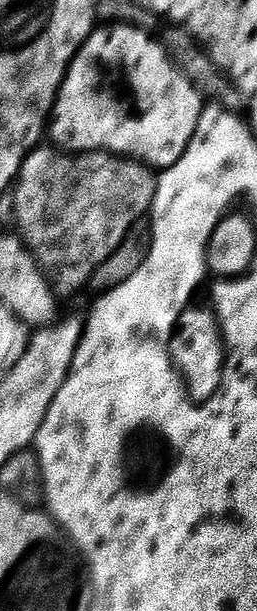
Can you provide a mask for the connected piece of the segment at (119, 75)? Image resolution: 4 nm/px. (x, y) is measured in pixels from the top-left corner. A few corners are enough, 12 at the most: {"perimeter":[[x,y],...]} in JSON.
{"perimeter":[[107,24],[49,119],[67,152],[167,170],[205,98],[162,41]]}

